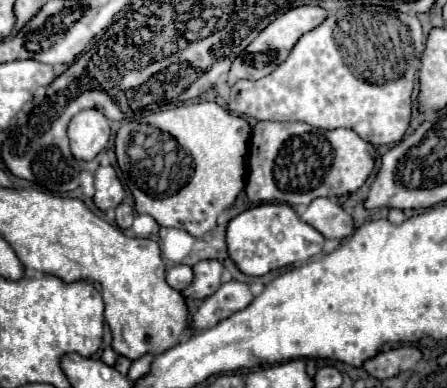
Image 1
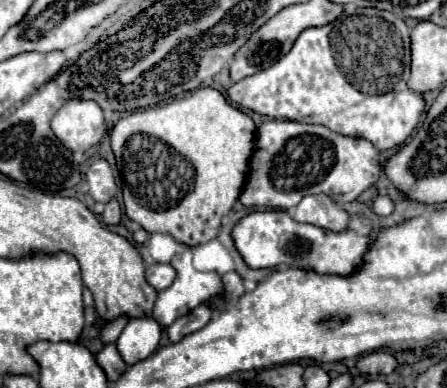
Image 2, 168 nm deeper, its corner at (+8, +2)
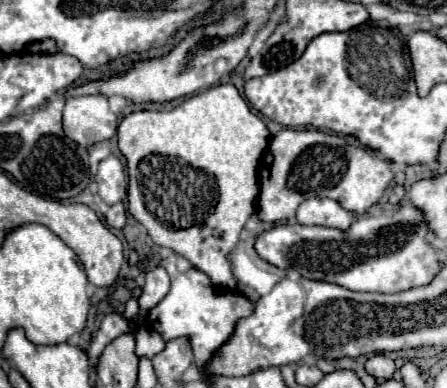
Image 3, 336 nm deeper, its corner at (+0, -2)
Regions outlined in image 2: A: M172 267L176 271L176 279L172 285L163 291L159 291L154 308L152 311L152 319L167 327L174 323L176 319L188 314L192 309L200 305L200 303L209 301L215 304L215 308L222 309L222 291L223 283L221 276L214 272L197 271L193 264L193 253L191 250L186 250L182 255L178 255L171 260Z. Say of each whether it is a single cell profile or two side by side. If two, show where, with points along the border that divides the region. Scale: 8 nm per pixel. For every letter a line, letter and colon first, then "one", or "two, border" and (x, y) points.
A: one

